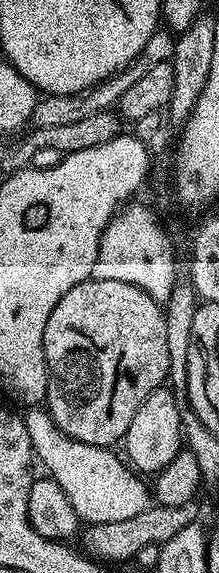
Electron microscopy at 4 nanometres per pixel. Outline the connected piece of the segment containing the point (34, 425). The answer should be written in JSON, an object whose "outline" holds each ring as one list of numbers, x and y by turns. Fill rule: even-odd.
{"outline":[[33,406,26,412,29,413,24,413,23,419,36,459,45,463,44,471,63,488,63,493,67,494,81,522,86,525,123,522,126,518,135,518,135,514,143,514,143,510,150,508,150,489,120,455,116,456,116,451,87,446,87,442,79,442,63,434,44,407]]}

